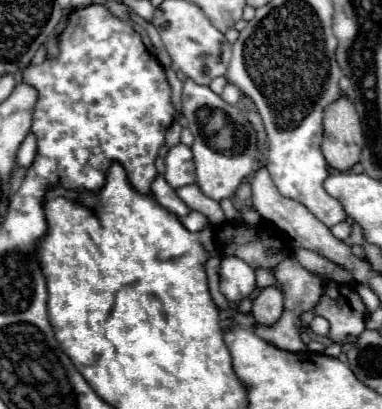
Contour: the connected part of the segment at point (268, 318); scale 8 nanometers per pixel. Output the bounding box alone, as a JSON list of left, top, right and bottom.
[252,286,284,326]

